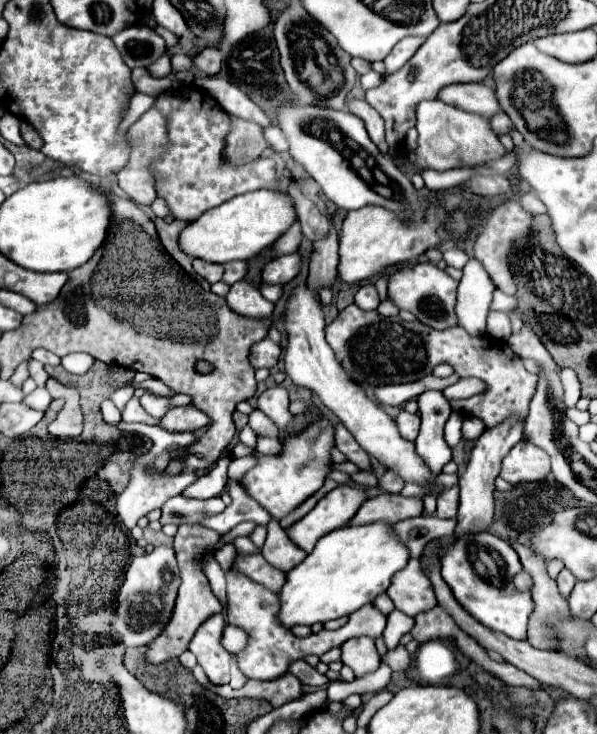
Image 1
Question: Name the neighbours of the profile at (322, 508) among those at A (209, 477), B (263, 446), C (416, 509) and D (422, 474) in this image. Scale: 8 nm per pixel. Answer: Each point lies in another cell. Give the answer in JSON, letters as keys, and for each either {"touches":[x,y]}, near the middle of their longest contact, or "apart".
{"A":"apart","B":"apart","C":{"touches":[355,512]},"D":"apart"}

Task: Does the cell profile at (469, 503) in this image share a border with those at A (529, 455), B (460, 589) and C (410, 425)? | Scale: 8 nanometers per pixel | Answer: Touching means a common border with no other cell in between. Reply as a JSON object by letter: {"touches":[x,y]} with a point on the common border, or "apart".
{"A":{"touches":[507,454]},"B":{"touches":[471,532]},"C":"apart"}

